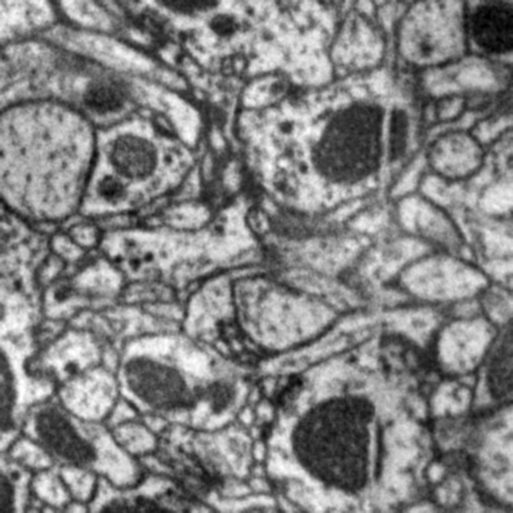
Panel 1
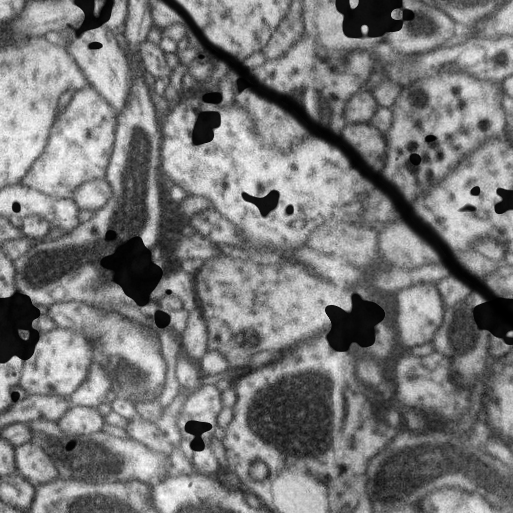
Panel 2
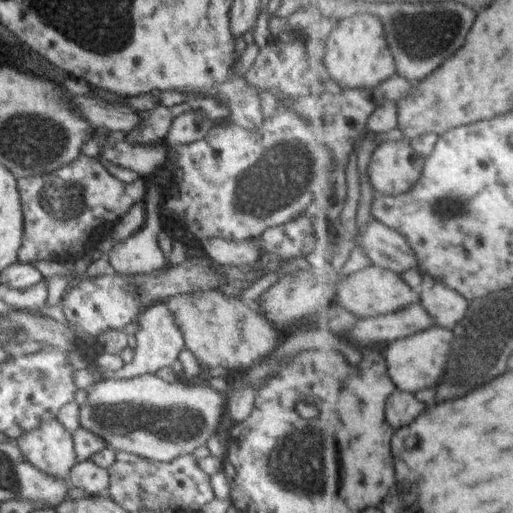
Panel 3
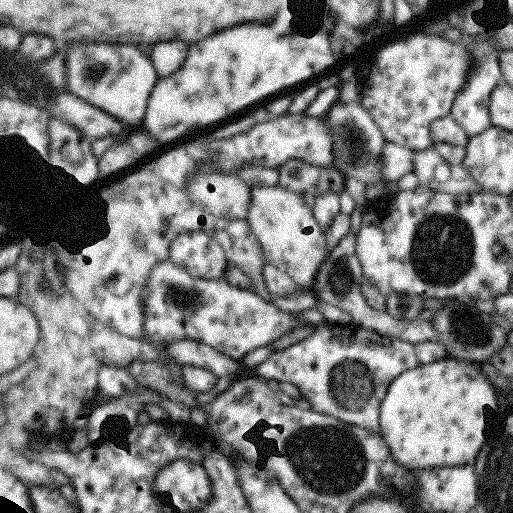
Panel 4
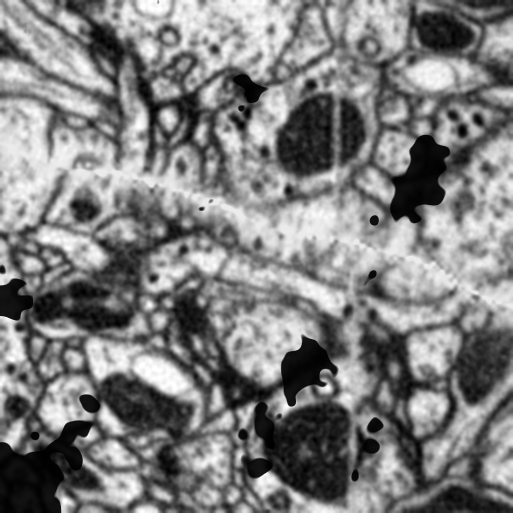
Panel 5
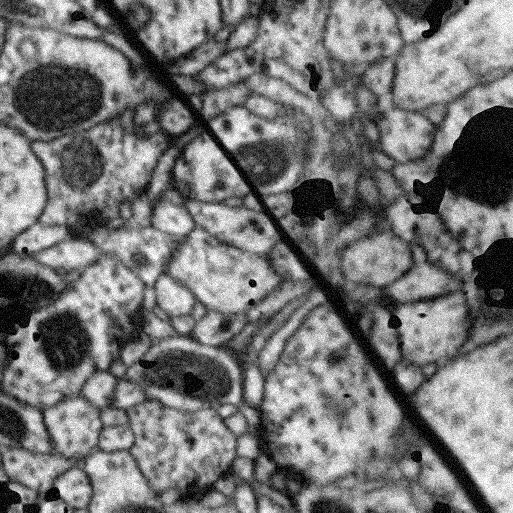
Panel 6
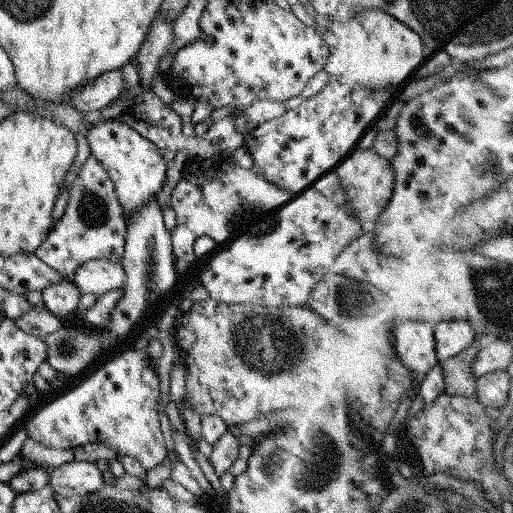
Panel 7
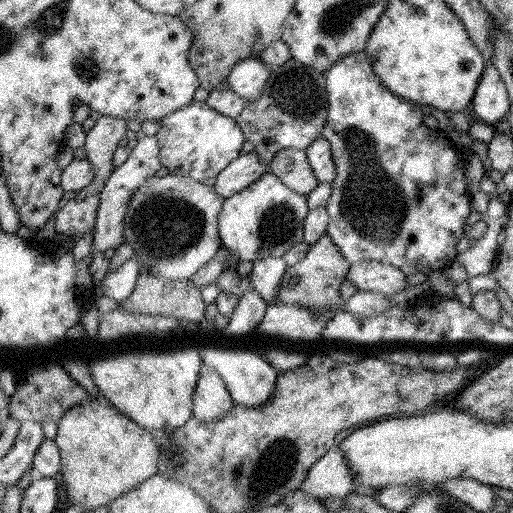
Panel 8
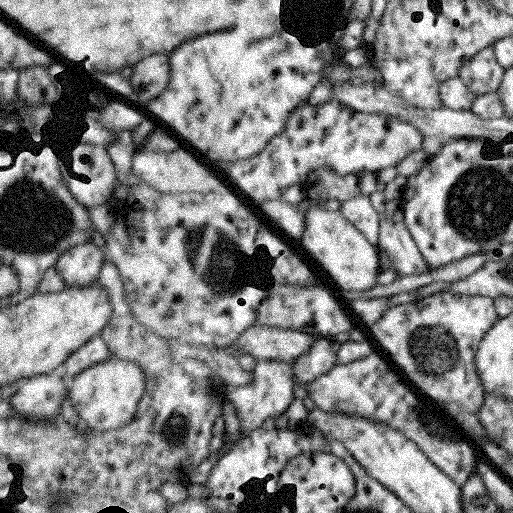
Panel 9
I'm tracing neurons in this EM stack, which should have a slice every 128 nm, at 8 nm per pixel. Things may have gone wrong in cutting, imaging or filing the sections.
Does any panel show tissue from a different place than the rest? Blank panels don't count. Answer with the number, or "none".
8

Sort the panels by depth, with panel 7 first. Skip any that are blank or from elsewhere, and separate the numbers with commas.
7, 2, 5, 1, 3, 6, 4, 9

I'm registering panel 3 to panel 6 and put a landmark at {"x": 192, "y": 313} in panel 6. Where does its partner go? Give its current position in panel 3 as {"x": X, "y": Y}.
{"x": 173, "y": 355}

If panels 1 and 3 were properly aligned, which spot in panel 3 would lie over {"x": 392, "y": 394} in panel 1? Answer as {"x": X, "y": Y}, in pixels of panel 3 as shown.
{"x": 344, "y": 411}

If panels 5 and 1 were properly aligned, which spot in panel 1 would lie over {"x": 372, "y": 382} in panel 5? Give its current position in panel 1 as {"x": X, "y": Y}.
{"x": 396, "y": 374}

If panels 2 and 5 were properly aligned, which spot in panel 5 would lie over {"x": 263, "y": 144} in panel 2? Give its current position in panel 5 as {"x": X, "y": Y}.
{"x": 261, "y": 177}

